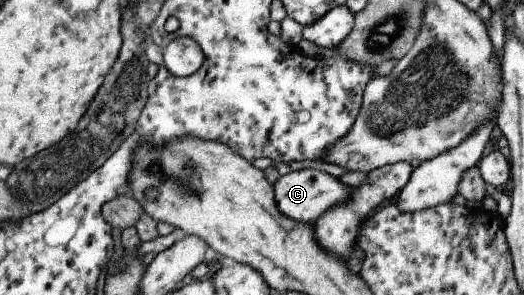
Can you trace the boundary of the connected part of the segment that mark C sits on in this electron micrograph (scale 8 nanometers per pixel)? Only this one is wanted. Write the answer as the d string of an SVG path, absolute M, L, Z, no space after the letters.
M303 168L282 175L274 181L273 195L276 201L276 208L280 214L299 223L311 224L318 216L322 216L328 208L348 202L350 186L342 184L336 177L327 173Z

